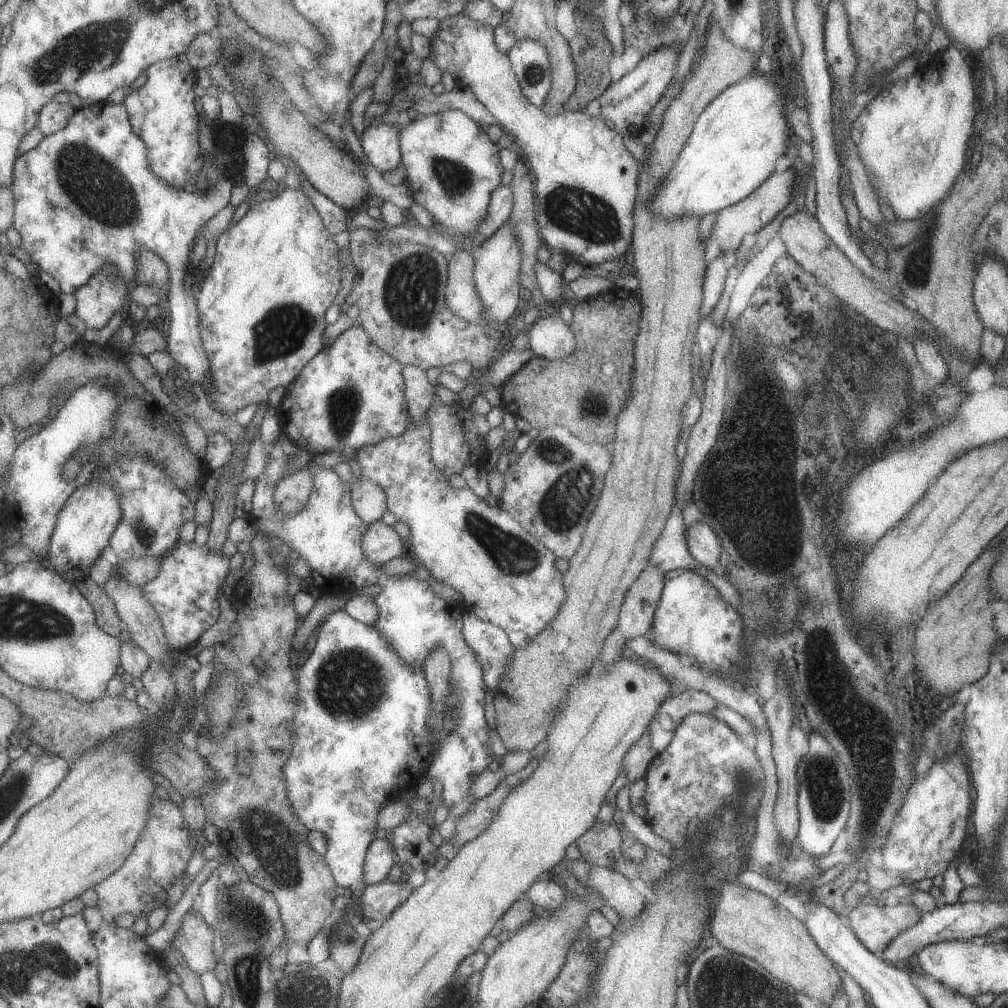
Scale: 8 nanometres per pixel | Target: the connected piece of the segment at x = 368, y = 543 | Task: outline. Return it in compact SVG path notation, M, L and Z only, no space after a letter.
M375 521L367 527L362 543L372 562L382 565L404 554L405 547L401 538L395 528L391 528L382 521Z

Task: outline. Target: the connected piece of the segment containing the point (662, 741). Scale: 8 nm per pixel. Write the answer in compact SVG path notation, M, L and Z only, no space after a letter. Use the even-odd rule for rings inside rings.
M684 690L676 697L669 697L655 710L649 725L649 746L651 752L659 754L671 742L671 736L659 736L659 726L673 730L691 712L711 714L718 706L708 694L694 690Z

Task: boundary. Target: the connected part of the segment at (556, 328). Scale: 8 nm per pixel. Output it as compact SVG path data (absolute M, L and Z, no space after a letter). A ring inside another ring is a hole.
M556 312L547 318L537 319L529 331L530 347L538 357L558 361L571 356L576 351L577 341L571 325L565 324Z

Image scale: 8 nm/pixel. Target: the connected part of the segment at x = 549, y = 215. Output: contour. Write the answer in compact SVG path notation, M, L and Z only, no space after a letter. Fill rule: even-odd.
M460 13L457 16L451 18L445 18L440 22L440 28L438 32L432 37L432 60L441 68L443 71L450 73L454 81L458 86L464 86L469 88L477 99L499 120L499 127L503 132L511 135L517 146L519 146L519 151L525 156L529 166L532 168L532 173L534 174L535 184L536 184L536 196L537 196L537 223L540 228L540 233L544 239L545 244L549 245L555 252L559 252L564 256L568 257L570 261L575 261L581 266L591 266L601 264L608 259L627 259L628 251L630 250L630 244L633 241L633 228L634 228L634 206L637 203L637 193L638 193L638 179L637 176L641 172L640 163L635 161L635 158L627 152L625 146L623 145L622 136L611 130L610 127L603 122L602 118L591 117L585 111L566 111L564 110L560 114L548 114L542 107L537 107L531 104L525 94L523 94L522 84L519 83L519 78L513 70L511 60L508 54L503 54L499 50L499 46L495 44L495 28L483 24L483 22L477 22L469 16Z

